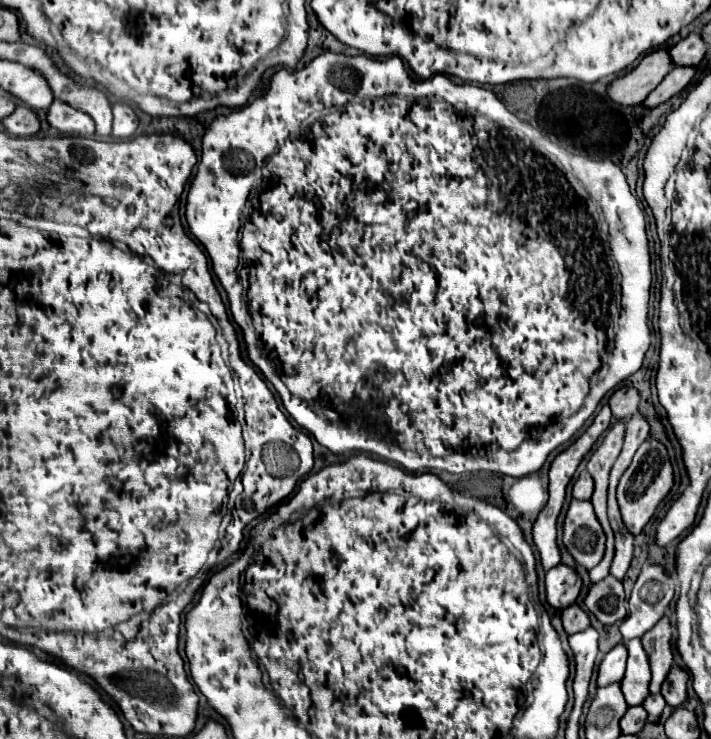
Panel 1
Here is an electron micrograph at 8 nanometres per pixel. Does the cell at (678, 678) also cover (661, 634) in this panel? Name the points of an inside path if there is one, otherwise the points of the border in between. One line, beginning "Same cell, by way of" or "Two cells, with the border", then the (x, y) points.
Two cells, with the border (661, 693), (662, 684), (664, 683), (666, 676), (668, 676), (668, 674), (670, 673), (672, 666), (675, 665)

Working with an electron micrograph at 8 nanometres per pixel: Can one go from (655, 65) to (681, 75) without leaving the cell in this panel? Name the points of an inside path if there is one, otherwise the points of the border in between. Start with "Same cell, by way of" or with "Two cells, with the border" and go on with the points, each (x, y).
Two cells, with the border (642, 107), (648, 96), (662, 83), (662, 80), (668, 75), (668, 72), (672, 71), (675, 65)

